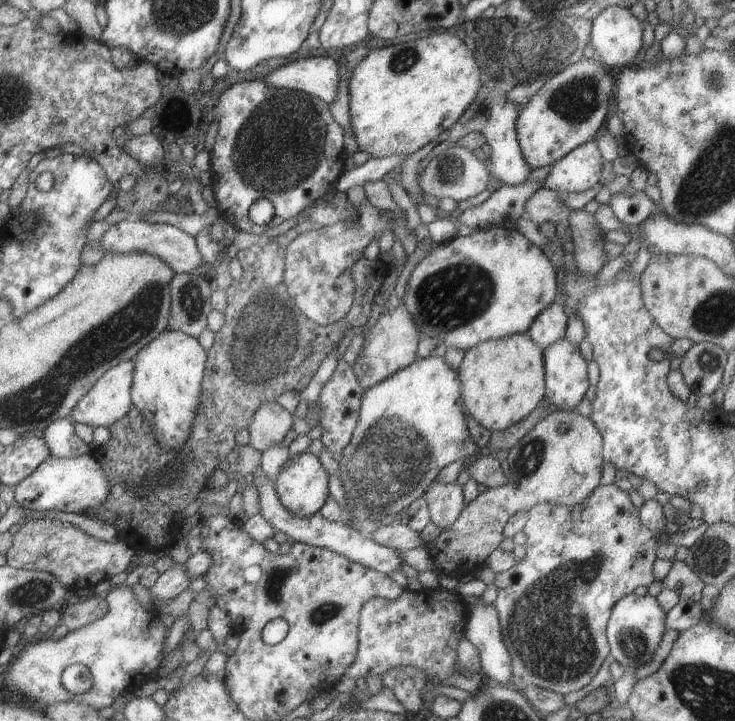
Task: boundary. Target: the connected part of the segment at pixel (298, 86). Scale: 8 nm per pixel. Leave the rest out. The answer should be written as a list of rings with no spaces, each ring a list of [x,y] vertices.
[[[327,55],[304,56],[267,71],[260,80],[268,87],[301,91],[329,104],[335,98],[338,68]]]

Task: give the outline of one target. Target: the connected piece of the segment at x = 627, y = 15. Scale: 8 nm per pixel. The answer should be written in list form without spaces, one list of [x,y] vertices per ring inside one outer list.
[[[605,7],[595,18],[591,20],[590,44],[594,49],[595,59],[607,68],[616,66],[621,69],[639,60],[641,55],[642,26],[627,7]]]

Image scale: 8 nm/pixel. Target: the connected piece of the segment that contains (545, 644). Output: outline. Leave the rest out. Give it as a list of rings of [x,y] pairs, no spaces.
[[[613,482],[607,485],[597,485],[585,500],[573,506],[556,505],[552,502],[542,502],[534,504],[526,512],[527,520],[523,525],[522,531],[526,536],[526,541],[522,546],[525,550],[523,558],[516,562],[513,566],[505,571],[495,574],[494,581],[492,582],[496,588],[496,598],[492,602],[498,614],[498,621],[500,622],[501,640],[505,645],[507,652],[510,656],[510,665],[512,670],[512,678],[510,680],[511,686],[517,690],[523,687],[534,686],[538,689],[545,689],[556,694],[556,697],[564,694],[569,694],[583,686],[587,686],[591,682],[591,678],[595,676],[599,666],[605,656],[609,654],[608,642],[606,639],[606,622],[608,621],[610,610],[617,600],[621,599],[627,593],[632,593],[637,586],[649,586],[654,580],[652,573],[652,564],[655,558],[655,550],[661,542],[675,544],[677,547],[683,544],[688,547],[703,534],[703,531],[708,527],[708,523],[703,523],[694,529],[681,529],[672,534],[665,533],[665,528],[661,531],[652,531],[646,527],[638,517],[638,508],[629,501],[629,494],[627,491],[619,489]]]

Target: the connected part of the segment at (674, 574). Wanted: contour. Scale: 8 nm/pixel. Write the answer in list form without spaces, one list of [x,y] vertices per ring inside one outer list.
[[[673,561],[667,574],[660,580],[663,589],[677,592],[680,599],[699,602],[704,582],[684,563]]]

